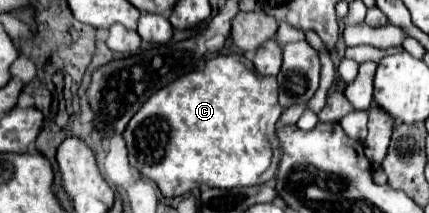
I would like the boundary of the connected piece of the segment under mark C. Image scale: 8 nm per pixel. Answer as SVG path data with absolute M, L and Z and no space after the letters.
M242 54L214 56L206 62L204 70L188 72L162 90L132 116L124 130L124 142L128 148L130 166L142 176L154 180L162 196L182 196L192 188L234 188L256 186L272 178L272 156L276 140L276 122L280 118L278 84L276 78L262 78L252 70L252 62Z

